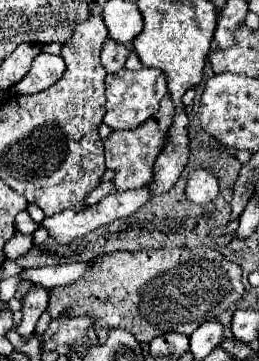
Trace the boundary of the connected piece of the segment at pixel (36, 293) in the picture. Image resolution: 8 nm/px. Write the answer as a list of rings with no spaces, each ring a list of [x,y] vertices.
[[[34,286],[28,290],[28,294],[22,298],[22,322],[16,326],[16,332],[28,340],[34,332],[34,326],[40,318],[40,314],[48,306],[48,288]]]

